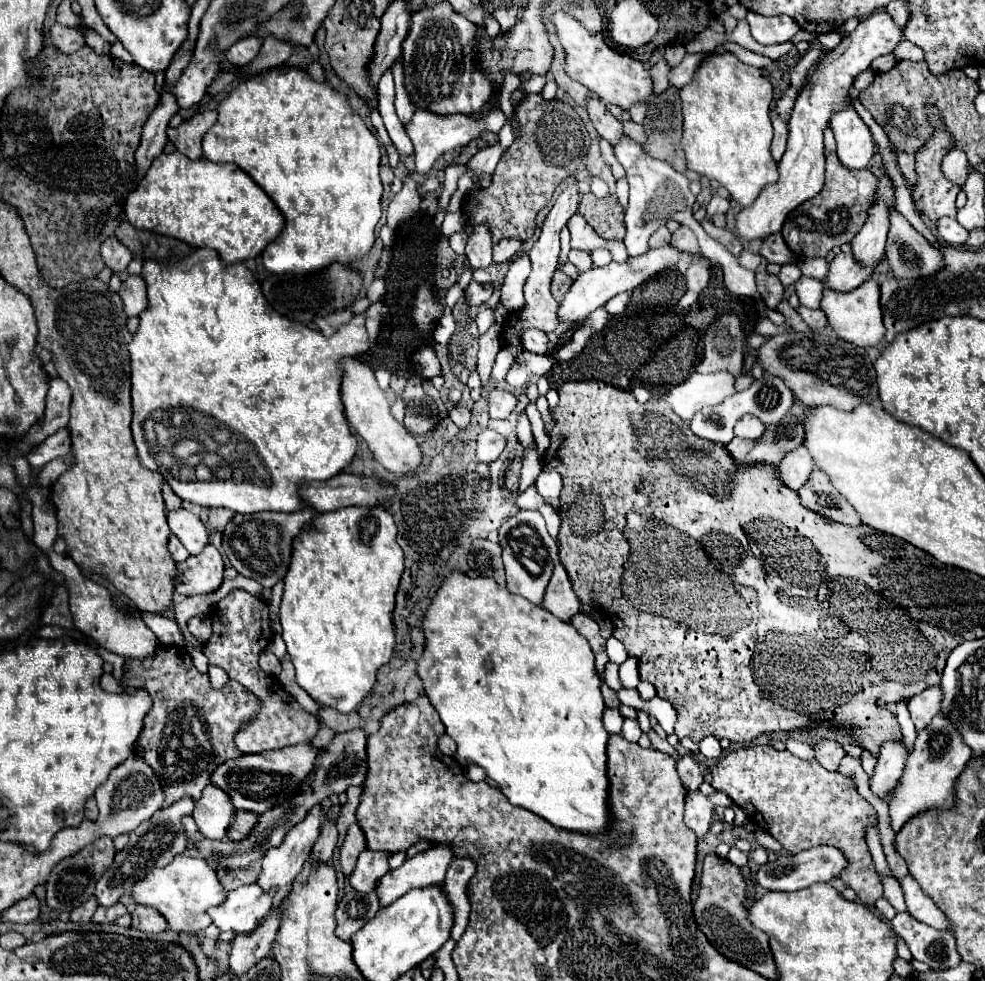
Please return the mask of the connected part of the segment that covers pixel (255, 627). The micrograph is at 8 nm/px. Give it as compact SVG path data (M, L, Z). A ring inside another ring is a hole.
M233 589L219 601L219 607L213 611L213 635L203 649L209 663L219 665L231 679L239 681L247 691L255 693L263 701L263 711L257 715L257 719L245 725L235 735L235 743L243 753L263 753L295 743L307 743L319 731L319 721L315 719L315 715L303 711L299 703L283 689L279 679L267 675L259 667L259 653L269 645L271 637L273 633L269 627L267 603L243 589Z

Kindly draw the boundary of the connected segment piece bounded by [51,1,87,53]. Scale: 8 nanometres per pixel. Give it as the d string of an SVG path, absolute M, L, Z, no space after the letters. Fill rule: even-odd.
M77 1L71 3L73 13L81 17L79 27L63 27L63 25L53 25L51 27L51 35L53 35L53 45L61 51L61 53L75 53L79 51L85 41L87 41L87 25L83 23L83 15L81 15L81 7Z

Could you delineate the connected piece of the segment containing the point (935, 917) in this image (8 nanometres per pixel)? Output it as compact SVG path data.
M911 875L899 879L899 883L901 883L903 895L905 895L907 913L916 920L939 929L939 931L953 933L953 925L947 919L947 915L943 911L939 911L939 907L933 903L933 899L923 893L923 889L919 887L919 883Z

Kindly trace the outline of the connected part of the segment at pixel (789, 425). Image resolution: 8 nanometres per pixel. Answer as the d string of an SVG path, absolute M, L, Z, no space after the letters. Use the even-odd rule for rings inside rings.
M795 403L793 409L785 415L783 423L769 427L763 433L763 439L755 443L747 443L745 439L735 437L731 443L725 445L727 453L733 457L737 467L749 467L757 463L779 463L779 455L783 451L795 449L803 441L803 429L799 427L799 419L803 415L803 405Z

